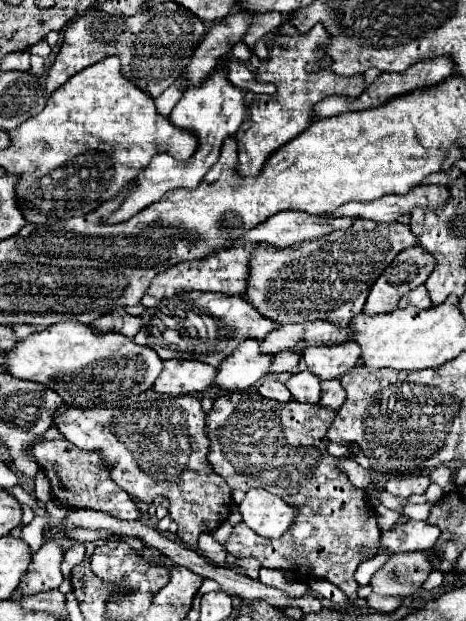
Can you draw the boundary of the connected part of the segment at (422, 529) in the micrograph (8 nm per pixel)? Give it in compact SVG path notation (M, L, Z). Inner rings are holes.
M407 521L401 525L395 525L391 531L381 533L381 551L391 553L403 553L403 551L421 551L431 549L439 539L441 529L437 525L431 525L429 521Z

